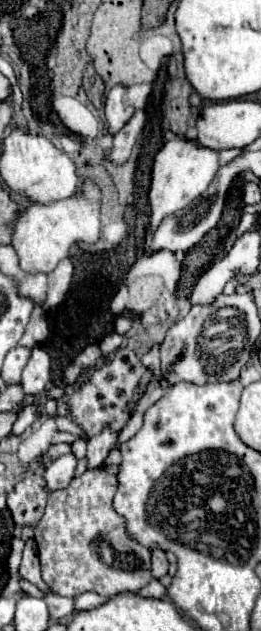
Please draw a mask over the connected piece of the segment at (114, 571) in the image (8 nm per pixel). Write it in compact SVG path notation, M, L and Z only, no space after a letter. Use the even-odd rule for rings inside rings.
M100 467L88 469L84 475L72 479L66 489L50 493L44 517L34 527L34 541L38 545L42 579L54 593L64 597L76 597L86 591L94 591L102 597L112 597L124 591L140 591L146 583L150 583L150 549L142 547L134 537L128 535L126 521L114 511L112 499L116 489L118 477L110 475L106 467Z

